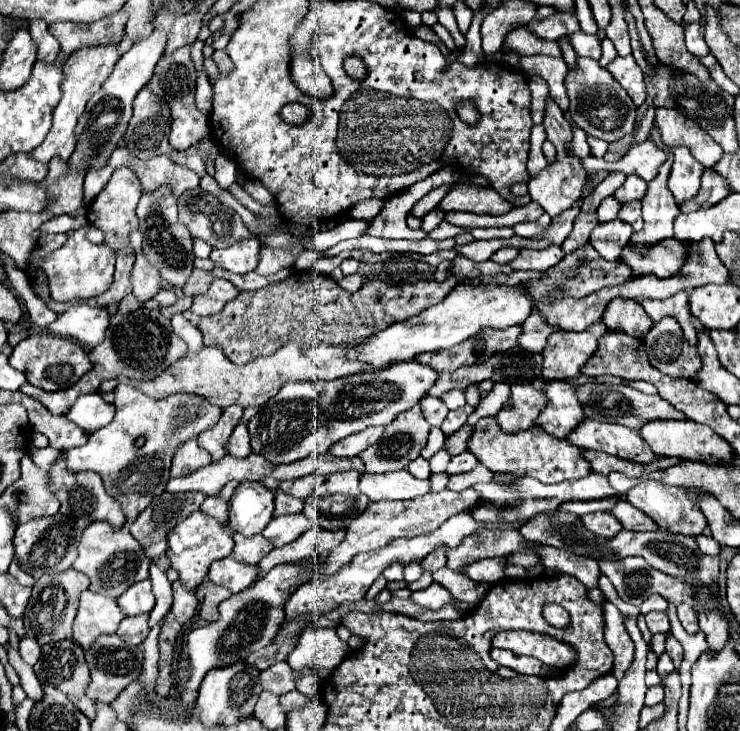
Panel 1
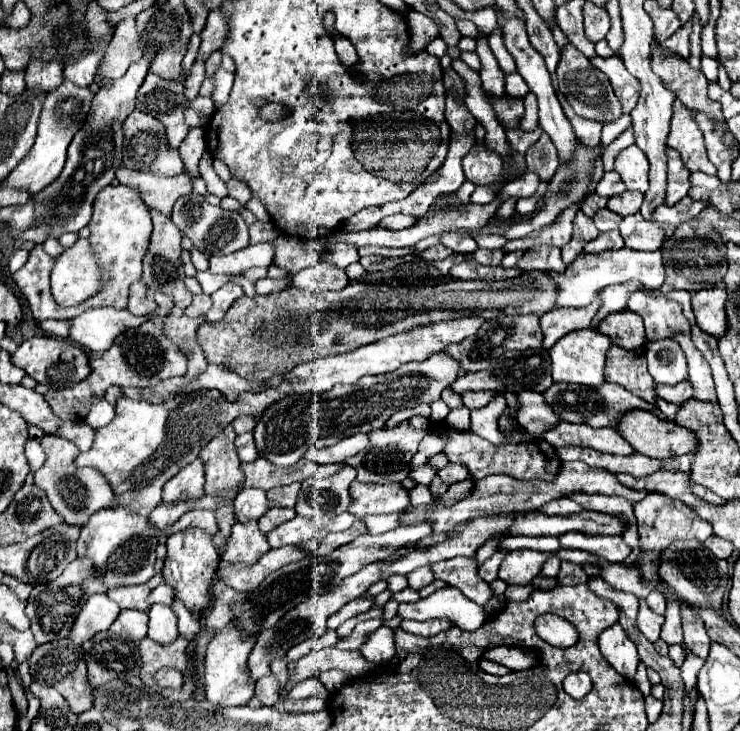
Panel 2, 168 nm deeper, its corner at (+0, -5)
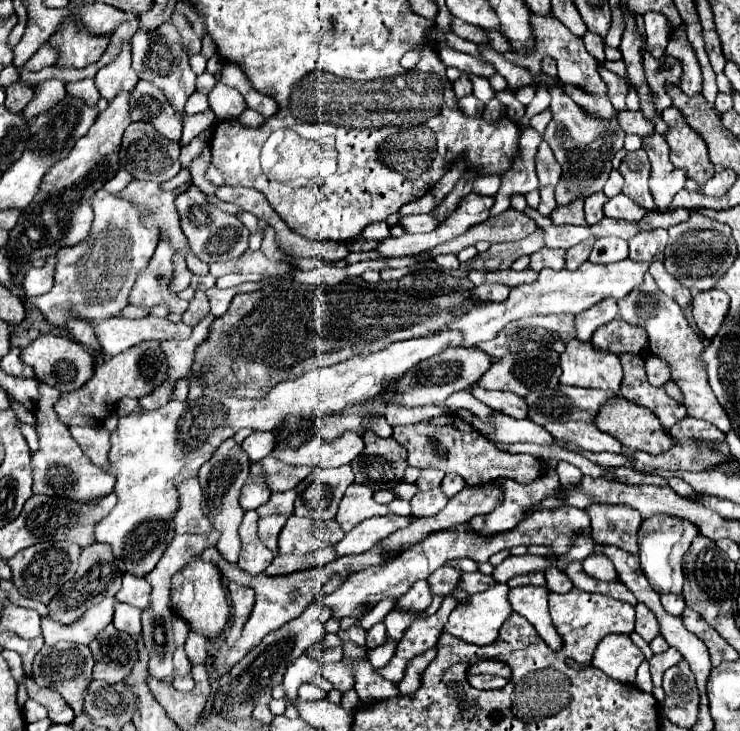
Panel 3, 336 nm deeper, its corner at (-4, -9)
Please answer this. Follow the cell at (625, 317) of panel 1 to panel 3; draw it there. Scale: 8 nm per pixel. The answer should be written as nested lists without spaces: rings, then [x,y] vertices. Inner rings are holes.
[[[617,318],[601,326],[593,334],[591,344],[599,350],[607,350],[613,354],[625,354],[625,352],[641,354],[649,348],[649,338],[645,330],[641,330],[639,326],[629,326],[625,320]]]

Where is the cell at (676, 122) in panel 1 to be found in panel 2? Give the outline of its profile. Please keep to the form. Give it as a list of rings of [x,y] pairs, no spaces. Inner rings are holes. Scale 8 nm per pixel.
[[[679,100],[673,102],[673,118],[671,118],[671,132],[667,138],[667,146],[675,148],[681,154],[681,160],[689,172],[705,172],[705,174],[717,172],[707,158],[703,134],[697,122]]]

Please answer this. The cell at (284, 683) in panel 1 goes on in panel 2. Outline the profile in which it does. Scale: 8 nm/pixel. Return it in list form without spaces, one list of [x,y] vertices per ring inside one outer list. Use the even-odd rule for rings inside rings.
[[[273,674],[261,678],[257,684],[255,684],[255,696],[261,700],[263,706],[275,706],[275,702],[281,698],[281,688],[275,680]]]

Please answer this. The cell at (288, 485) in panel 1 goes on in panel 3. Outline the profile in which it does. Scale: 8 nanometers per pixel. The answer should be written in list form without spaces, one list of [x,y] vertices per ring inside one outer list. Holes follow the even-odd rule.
[[[289,490],[289,492],[283,492],[283,494],[271,494],[269,502],[265,506],[261,506],[257,510],[259,516],[269,516],[269,514],[285,514],[285,516],[291,516],[293,514],[293,502],[297,498],[297,492],[295,490]]]

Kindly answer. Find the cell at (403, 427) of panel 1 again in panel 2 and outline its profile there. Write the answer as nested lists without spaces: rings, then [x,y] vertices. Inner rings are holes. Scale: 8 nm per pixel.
[[[413,416],[409,420],[403,420],[391,430],[373,430],[369,432],[369,446],[361,454],[355,454],[345,462],[357,470],[359,482],[373,482],[373,484],[403,482],[409,474],[409,460],[417,452],[417,446],[421,438],[427,434],[427,428],[429,428],[429,418]]]

